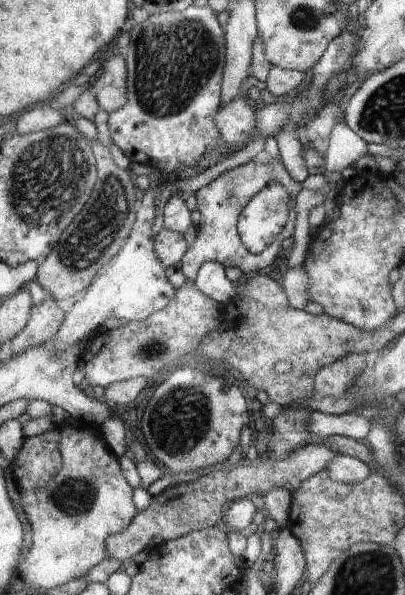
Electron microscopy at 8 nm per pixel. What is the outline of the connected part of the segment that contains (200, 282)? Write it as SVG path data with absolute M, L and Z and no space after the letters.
M207 261L199 270L196 285L207 297L219 304L229 305L237 297L237 289L232 281L227 279L227 273L221 263Z

